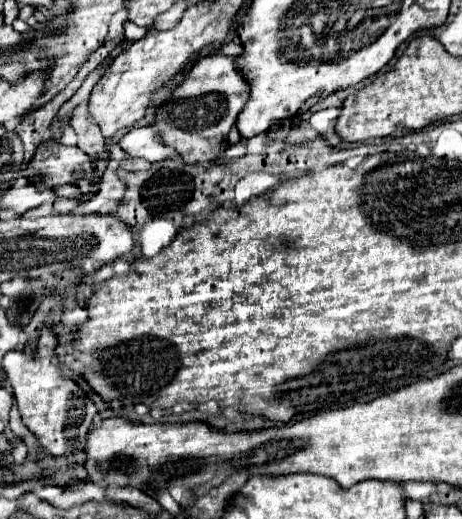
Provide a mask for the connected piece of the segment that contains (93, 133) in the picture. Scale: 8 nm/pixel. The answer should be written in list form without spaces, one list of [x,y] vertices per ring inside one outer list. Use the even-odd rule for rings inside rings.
[[[79,104],[72,112],[71,127],[75,130],[78,141],[77,147],[91,157],[105,157],[105,141],[95,121],[87,111],[87,104]]]

